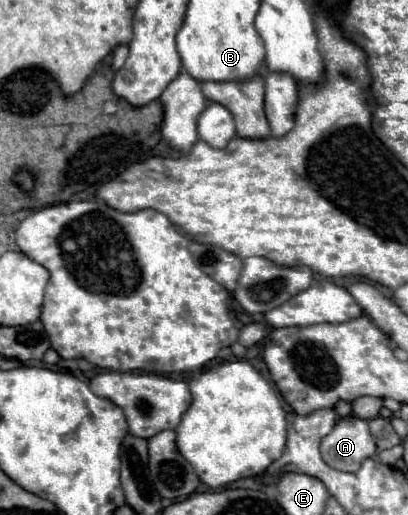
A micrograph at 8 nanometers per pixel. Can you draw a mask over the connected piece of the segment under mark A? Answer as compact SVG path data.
M356 415L338 419L334 429L320 441L322 459L338 471L358 471L364 459L376 453L368 421Z

